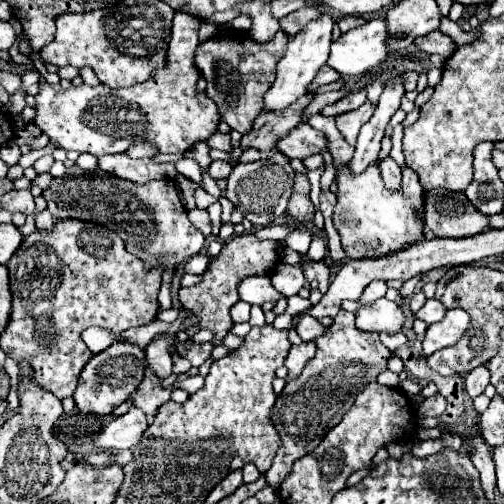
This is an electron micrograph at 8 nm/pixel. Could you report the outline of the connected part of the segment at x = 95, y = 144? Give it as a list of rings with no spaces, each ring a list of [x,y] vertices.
[[[175,12],[171,40],[167,46],[167,64],[155,70],[153,78],[129,88],[107,88],[99,84],[95,88],[83,86],[51,86],[39,84],[35,96],[35,118],[33,124],[49,136],[49,140],[63,150],[87,152],[93,156],[125,152],[137,138],[149,134],[163,154],[177,154],[191,150],[197,142],[207,140],[219,124],[217,106],[207,94],[195,92],[199,72],[195,68],[193,52],[199,44],[197,30],[199,20],[187,12]]]

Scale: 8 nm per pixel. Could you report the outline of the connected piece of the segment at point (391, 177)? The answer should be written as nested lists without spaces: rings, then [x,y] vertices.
[[[389,156],[383,162],[379,162],[379,170],[383,176],[383,182],[389,190],[399,190],[401,184],[401,168],[395,164],[395,160]]]

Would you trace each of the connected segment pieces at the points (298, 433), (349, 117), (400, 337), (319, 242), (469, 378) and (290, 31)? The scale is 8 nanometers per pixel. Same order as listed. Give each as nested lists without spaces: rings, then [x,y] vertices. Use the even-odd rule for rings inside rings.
[[[341,310],[335,316],[335,322],[319,340],[317,354],[305,364],[303,372],[285,384],[283,392],[277,396],[275,408],[271,408],[271,424],[275,424],[275,430],[279,432],[281,446],[275,454],[275,460],[271,468],[267,470],[267,482],[277,488],[279,482],[285,480],[287,472],[291,472],[291,464],[305,456],[307,452],[313,452],[323,436],[339,424],[339,420],[347,414],[351,404],[355,402],[355,396],[371,382],[377,380],[377,376],[387,370],[387,358],[389,350],[379,342],[379,336],[375,332],[363,332],[355,328],[355,314]]]
[[[367,100],[367,102],[361,104],[359,108],[335,116],[337,128],[341,130],[341,134],[345,136],[345,140],[347,140],[349,144],[355,144],[355,142],[357,142],[359,130],[361,130],[361,126],[371,118],[371,112],[375,112],[375,104],[373,104],[371,100]]]
[[[397,332],[397,334],[381,334],[381,342],[391,350],[391,352],[395,352],[401,344],[405,344],[405,334],[401,334],[401,332]]]
[[[315,234],[315,236],[313,236],[313,242],[311,242],[311,248],[309,248],[309,252],[307,252],[307,256],[309,256],[311,260],[323,260],[323,258],[325,258],[325,250],[327,250],[325,236]]]
[[[477,366],[475,370],[471,370],[467,376],[465,376],[465,390],[471,398],[483,394],[485,386],[489,384],[489,372],[485,366]]]
[[[303,8],[303,10],[297,10],[297,12],[291,12],[287,14],[283,20],[281,20],[281,28],[287,36],[295,36],[303,30],[303,26],[311,20],[315,20],[321,12],[315,10],[315,8]]]

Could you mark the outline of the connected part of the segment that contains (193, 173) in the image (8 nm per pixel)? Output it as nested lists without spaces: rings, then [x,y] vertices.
[[[181,158],[179,162],[175,162],[177,166],[177,172],[183,174],[185,178],[191,178],[195,184],[199,184],[199,188],[203,188],[203,180],[201,180],[201,170],[199,170],[199,164],[191,158]]]

